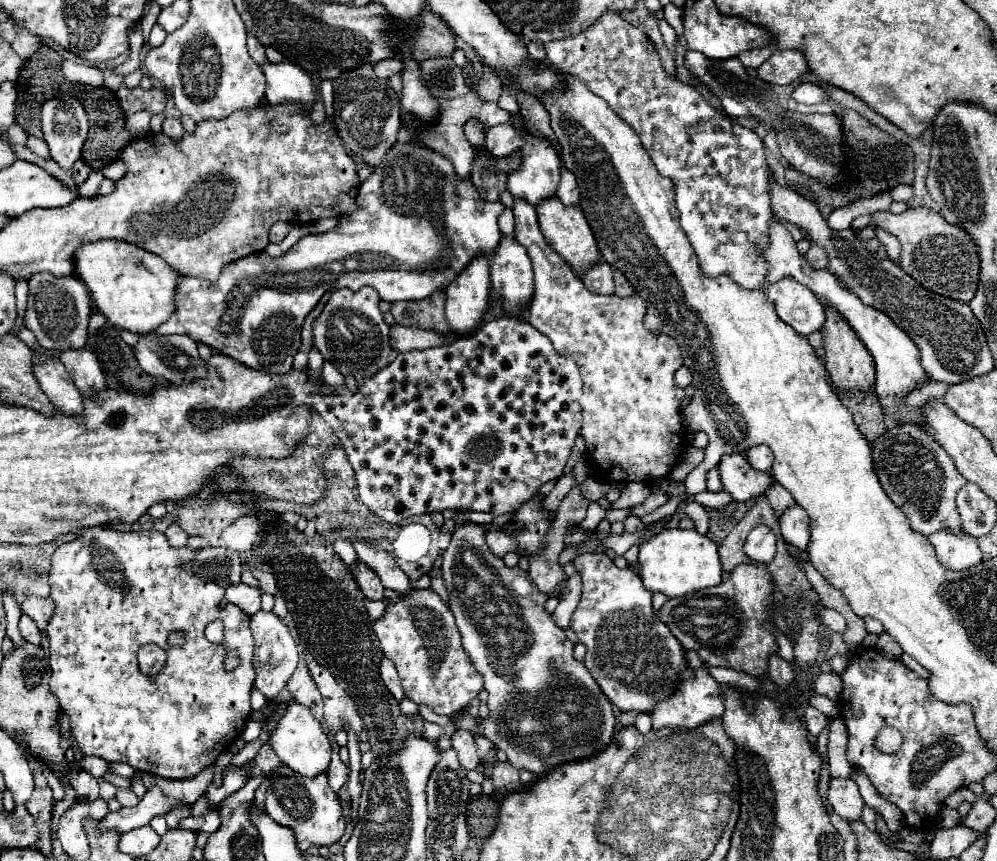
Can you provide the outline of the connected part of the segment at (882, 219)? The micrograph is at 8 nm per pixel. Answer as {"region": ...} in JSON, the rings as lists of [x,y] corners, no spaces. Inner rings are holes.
{"region":[[[908,208],[902,214],[892,212],[874,212],[872,222],[892,236],[896,236],[902,244],[902,268],[906,274],[910,274],[918,284],[924,288],[964,302],[968,304],[976,290],[980,280],[980,256],[978,246],[974,240],[970,240],[970,234],[962,230],[960,226],[948,224],[938,212],[930,208]]]}

